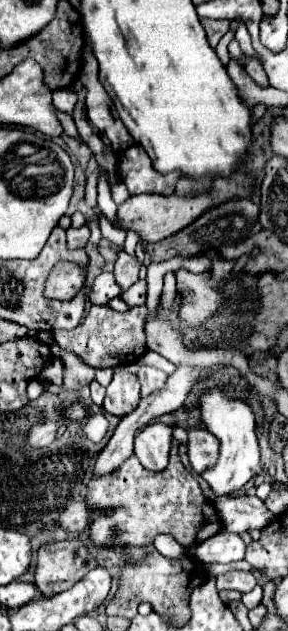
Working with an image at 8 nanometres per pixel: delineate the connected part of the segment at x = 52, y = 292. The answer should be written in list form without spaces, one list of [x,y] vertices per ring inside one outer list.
[[[59,263],[49,275],[45,295],[51,299],[71,299],[85,283],[85,271],[73,263]]]

